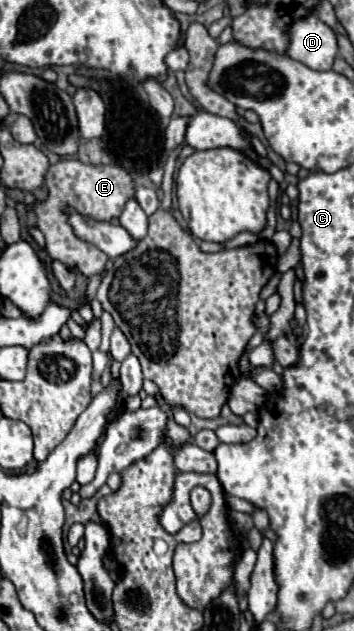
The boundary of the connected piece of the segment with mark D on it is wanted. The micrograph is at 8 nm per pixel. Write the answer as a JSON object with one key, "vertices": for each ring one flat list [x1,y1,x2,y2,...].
{"vertices":[[306,16,290,28,288,56,306,64,312,70,332,70,338,54,338,36,334,28,318,16]]}

